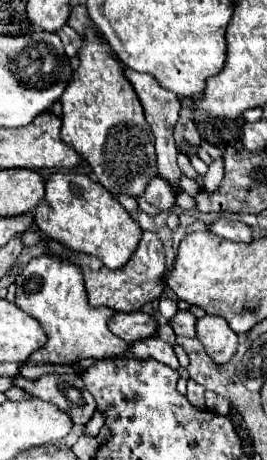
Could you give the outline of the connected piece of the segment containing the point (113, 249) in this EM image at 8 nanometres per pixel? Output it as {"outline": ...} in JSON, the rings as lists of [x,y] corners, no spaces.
{"outline":[[[54,173],[46,181],[46,197],[38,205],[36,225],[48,239],[62,243],[74,253],[94,255],[102,259],[108,269],[120,269],[126,265],[142,237],[140,225],[118,203],[118,199],[88,175]]]}

